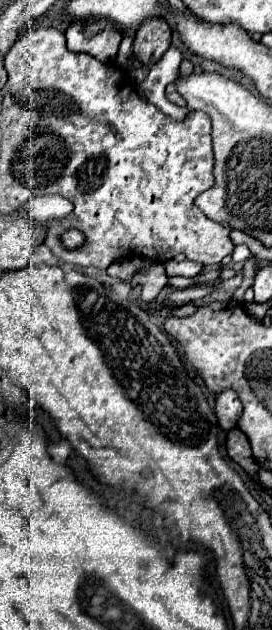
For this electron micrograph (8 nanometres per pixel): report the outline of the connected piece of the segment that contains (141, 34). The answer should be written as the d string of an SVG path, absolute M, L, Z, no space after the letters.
M146 18L144 24L138 26L134 36L134 56L146 66L152 66L160 60L160 56L168 50L172 42L172 30L164 18Z

